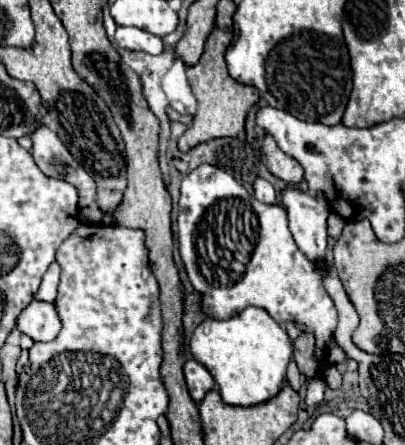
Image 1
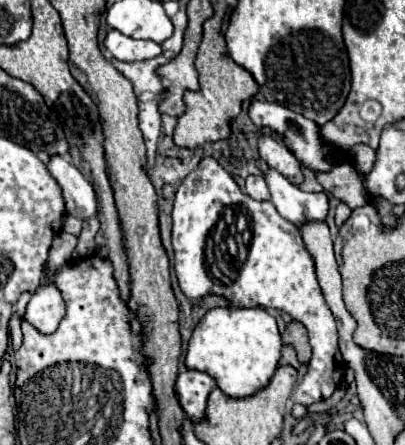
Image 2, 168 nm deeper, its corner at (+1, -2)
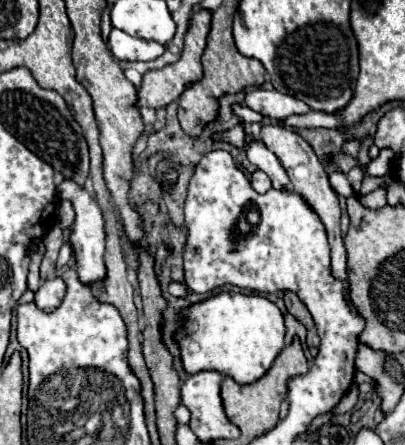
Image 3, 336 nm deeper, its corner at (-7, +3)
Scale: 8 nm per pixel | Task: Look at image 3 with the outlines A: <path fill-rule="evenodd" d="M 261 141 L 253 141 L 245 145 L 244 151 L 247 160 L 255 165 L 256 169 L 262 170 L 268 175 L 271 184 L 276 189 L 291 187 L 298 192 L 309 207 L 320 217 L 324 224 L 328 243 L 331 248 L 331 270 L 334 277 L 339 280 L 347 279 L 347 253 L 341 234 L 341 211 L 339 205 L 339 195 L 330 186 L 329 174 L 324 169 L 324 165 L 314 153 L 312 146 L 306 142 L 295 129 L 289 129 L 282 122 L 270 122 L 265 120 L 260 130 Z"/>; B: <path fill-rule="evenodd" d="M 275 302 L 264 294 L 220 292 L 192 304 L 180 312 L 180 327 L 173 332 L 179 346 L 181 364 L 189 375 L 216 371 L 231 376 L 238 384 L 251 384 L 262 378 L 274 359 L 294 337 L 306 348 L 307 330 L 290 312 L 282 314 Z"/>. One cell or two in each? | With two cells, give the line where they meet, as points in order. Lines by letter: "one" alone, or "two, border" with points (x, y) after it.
A: two, border (261, 140), (281, 164), (291, 186)
B: two, border (283, 315), (284, 330), (285, 344)

